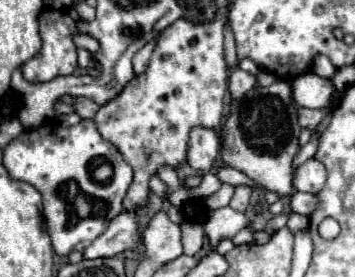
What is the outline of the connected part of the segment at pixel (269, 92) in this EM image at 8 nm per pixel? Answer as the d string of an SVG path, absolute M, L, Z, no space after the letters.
M276 81L270 87L254 87L244 99L230 103L230 115L226 119L222 139L222 159L258 181L268 191L278 193L280 197L294 193L294 167L292 159L300 151L298 143L300 125L298 125L298 107L292 103L290 85L286 81Z

